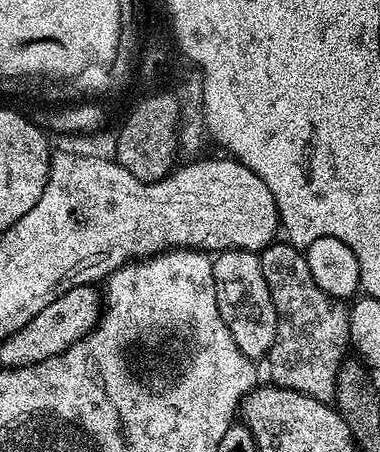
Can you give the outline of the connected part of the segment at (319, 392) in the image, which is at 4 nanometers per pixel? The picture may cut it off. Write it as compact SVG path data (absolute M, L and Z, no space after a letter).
M274 241L260 252L261 272L267 281L267 289L271 289L271 297L277 314L277 336L267 356L269 375L278 387L286 387L304 395L315 397L321 403L329 403L337 393L337 374L341 364L350 350L348 333L349 310L342 300L332 299L319 285L315 285L315 277L311 277L311 269L307 269L304 254L292 247L288 241Z

